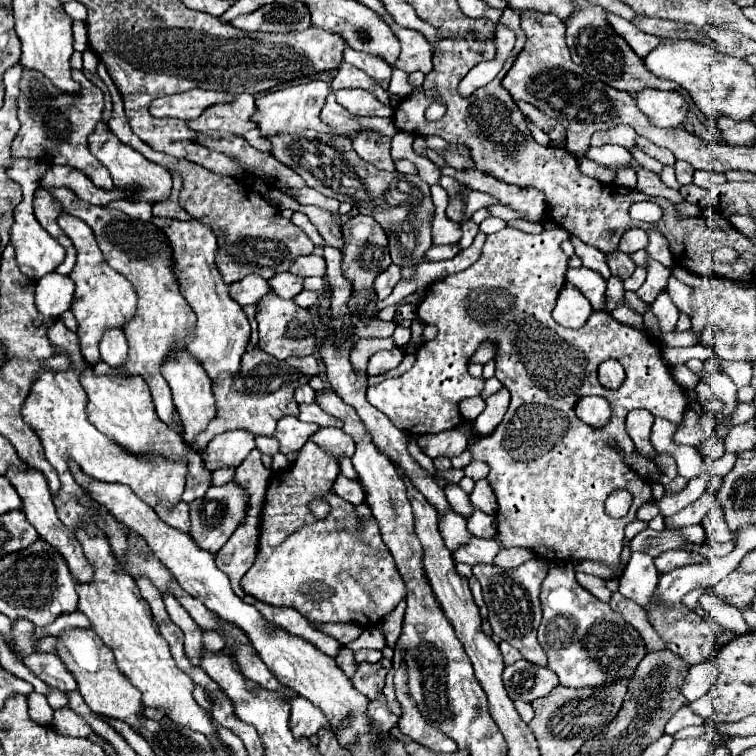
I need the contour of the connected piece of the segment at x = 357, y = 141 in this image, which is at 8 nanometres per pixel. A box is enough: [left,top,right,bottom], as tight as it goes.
[352,131,394,171]

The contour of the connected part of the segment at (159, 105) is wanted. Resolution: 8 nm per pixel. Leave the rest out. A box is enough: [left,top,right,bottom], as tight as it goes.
[150,89,232,119]

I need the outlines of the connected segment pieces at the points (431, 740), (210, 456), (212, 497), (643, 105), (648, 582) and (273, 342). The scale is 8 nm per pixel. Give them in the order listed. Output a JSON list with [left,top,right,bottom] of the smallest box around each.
[[394,665,458,753],[204,431,256,471],[190,481,250,553],[634,89,688,127],[620,551,660,607],[258,291,320,359]]

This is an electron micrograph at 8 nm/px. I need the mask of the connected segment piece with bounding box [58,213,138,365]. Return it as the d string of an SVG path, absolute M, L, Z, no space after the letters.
M62 213L58 217L58 225L62 227L62 231L72 239L76 251L78 251L78 259L76 265L70 273L70 279L76 283L76 291L74 291L74 301L72 301L72 313L78 321L78 337L80 337L80 351L86 359L88 365L96 365L100 361L100 339L108 329L124 329L124 325L134 317L136 313L136 291L134 287L126 281L124 275L116 273L114 269L110 269L102 257L102 251L96 243L96 237L90 229L88 223L84 223L78 217L72 217L68 213Z

